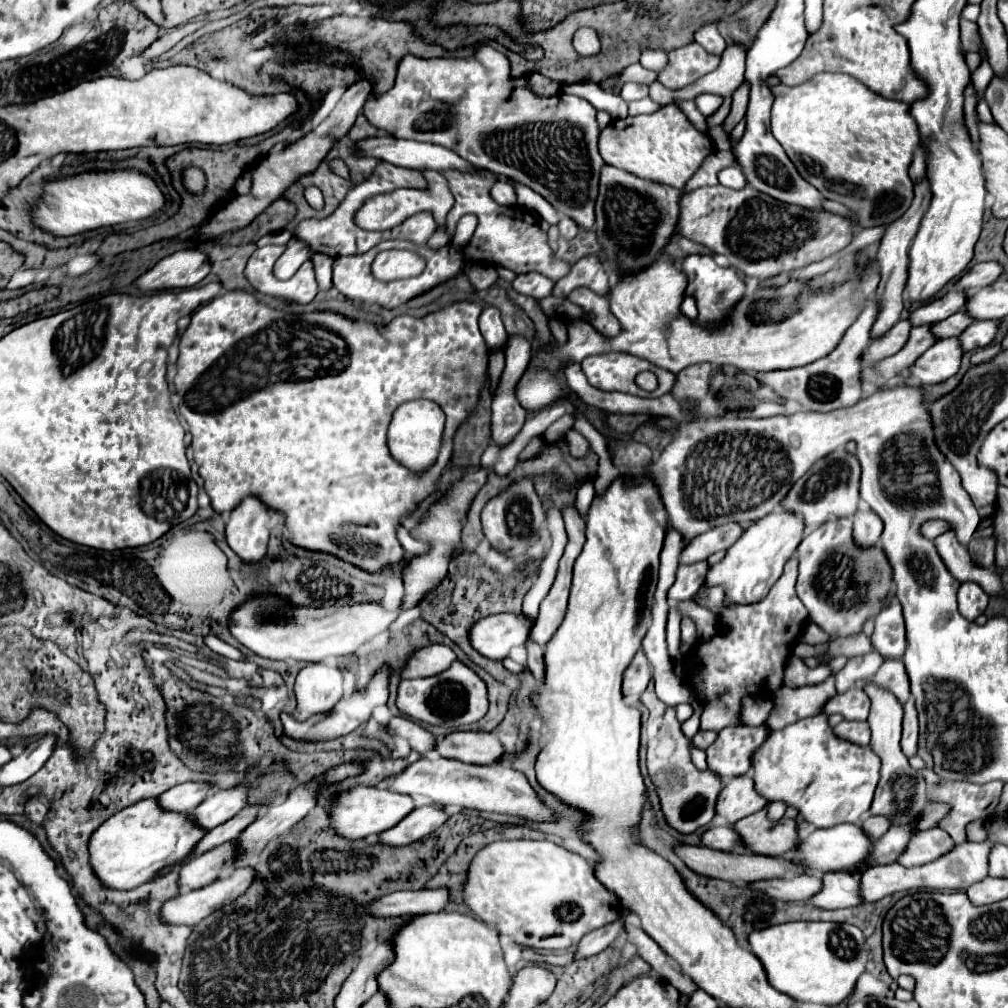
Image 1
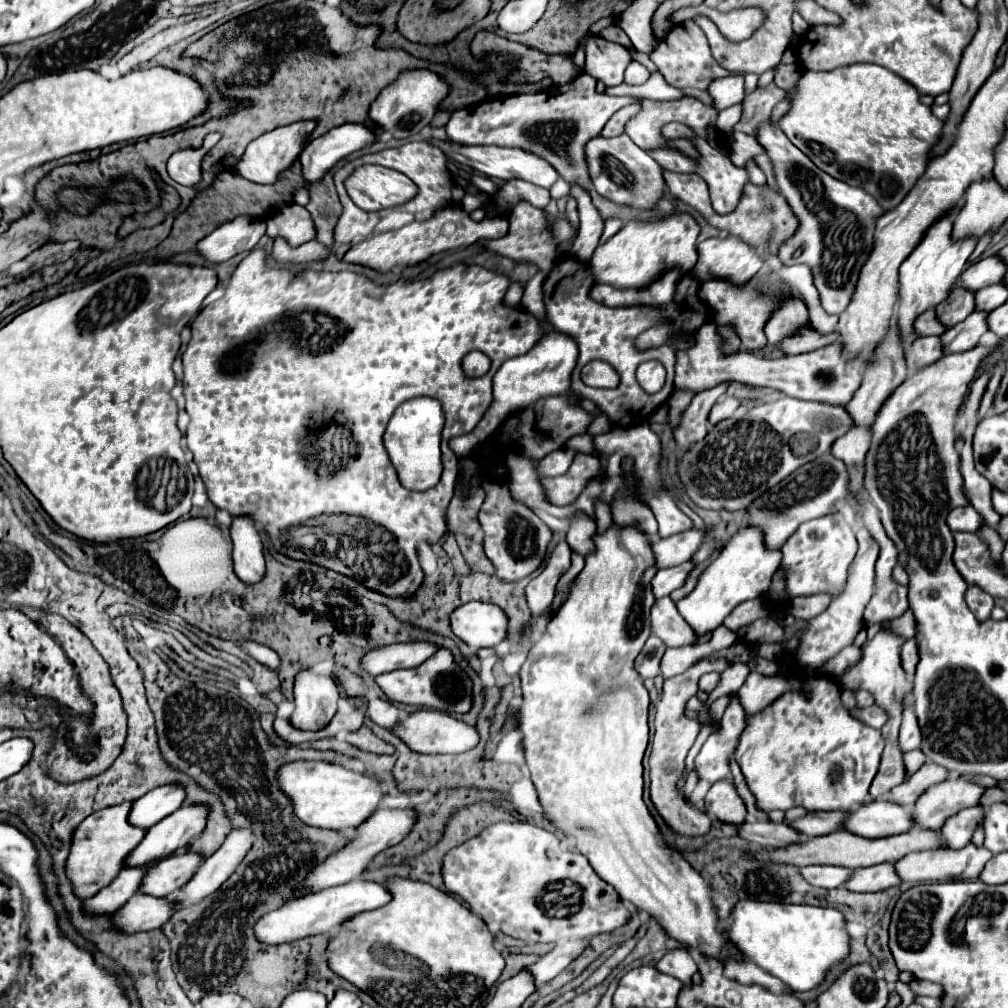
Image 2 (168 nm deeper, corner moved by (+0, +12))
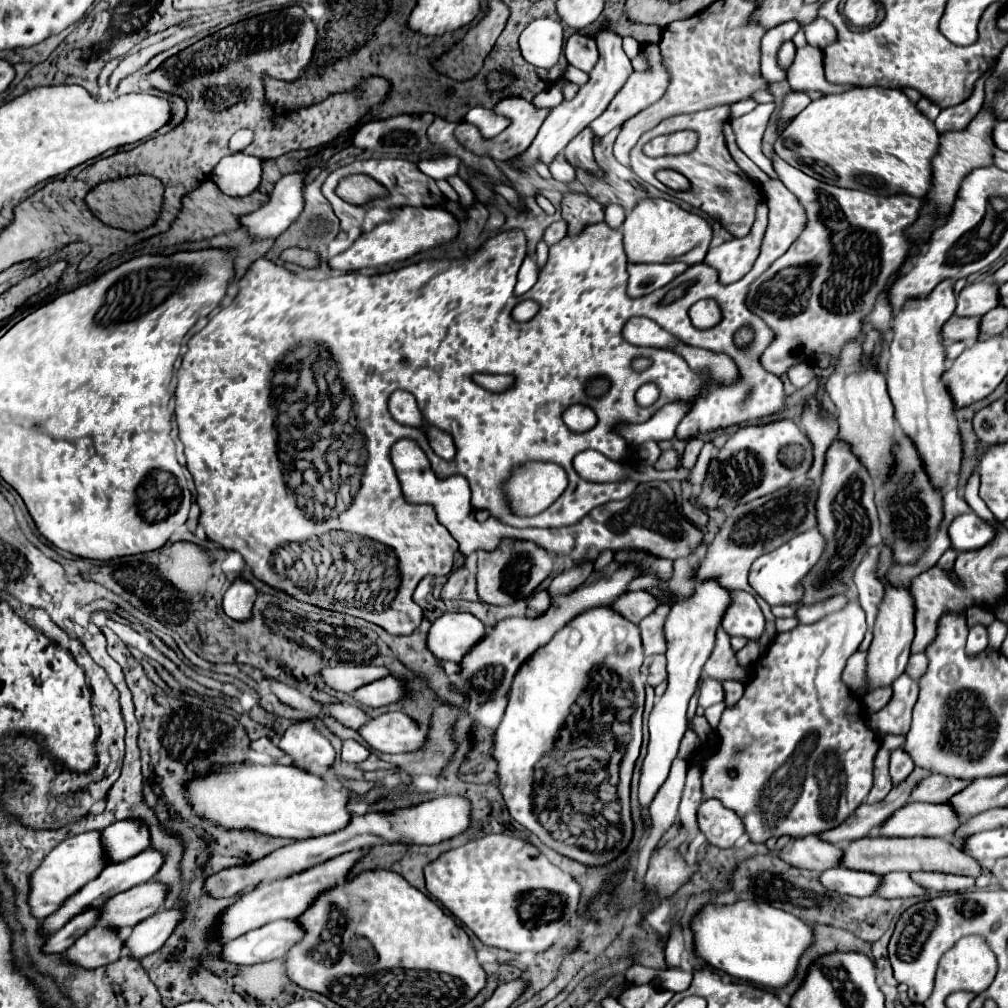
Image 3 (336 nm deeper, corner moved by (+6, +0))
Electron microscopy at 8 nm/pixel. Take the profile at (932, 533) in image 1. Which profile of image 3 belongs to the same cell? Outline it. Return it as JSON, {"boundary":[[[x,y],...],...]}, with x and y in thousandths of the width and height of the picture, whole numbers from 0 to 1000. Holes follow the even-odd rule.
{"boundary":[[[967,509],[951,511],[939,527],[947,547],[973,545],[983,537],[983,533],[987,533],[987,525],[983,525],[983,521],[971,515]]]}

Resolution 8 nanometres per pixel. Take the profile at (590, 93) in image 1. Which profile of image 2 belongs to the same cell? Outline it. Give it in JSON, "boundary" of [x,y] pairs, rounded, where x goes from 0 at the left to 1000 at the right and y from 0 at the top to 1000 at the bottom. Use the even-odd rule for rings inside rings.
{"boundary":[[[735,76],[711,78],[703,84],[703,94],[707,96],[707,106],[717,110],[739,98],[739,80]]]}

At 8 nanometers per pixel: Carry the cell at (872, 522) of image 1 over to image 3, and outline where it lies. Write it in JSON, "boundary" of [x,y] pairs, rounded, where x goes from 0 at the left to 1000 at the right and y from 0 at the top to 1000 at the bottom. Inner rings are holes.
{"boundary":[[[842,594],[842,598],[834,606],[830,606],[826,610],[820,610],[820,612],[816,612],[811,618],[791,620],[787,626],[773,628],[767,634],[767,640],[763,642],[761,652],[757,650],[749,658],[749,662],[747,662],[749,670],[739,680],[739,688],[733,693],[733,697],[727,699],[725,703],[719,703],[719,707],[715,711],[715,717],[711,721],[711,743],[707,743],[707,745],[703,745],[699,749],[689,749],[684,755],[688,759],[697,759],[697,789],[701,793],[705,793],[705,791],[713,793],[719,801],[727,803],[737,813],[739,824],[741,824],[741,828],[745,830],[747,836],[759,836],[763,830],[775,830],[775,828],[797,830],[797,828],[809,828],[809,826],[826,822],[826,820],[834,818],[858,795],[860,787],[864,785],[864,779],[866,779],[866,755],[868,755],[868,749],[870,749],[870,743],[874,741],[874,737],[872,737],[870,729],[864,723],[858,721],[858,703],[854,701],[854,695],[848,693],[848,689],[844,689],[844,686],[840,684],[840,680],[836,680],[836,676],[834,676],[836,660],[838,660],[840,652],[844,652],[850,646],[852,638],[858,632],[858,624],[860,624],[860,620],[858,620],[858,606],[854,604],[854,600],[852,600],[850,594]],[[723,763],[729,763],[731,769],[723,771],[721,769]],[[832,765],[838,765],[838,771],[840,771],[838,781],[832,781]]]}

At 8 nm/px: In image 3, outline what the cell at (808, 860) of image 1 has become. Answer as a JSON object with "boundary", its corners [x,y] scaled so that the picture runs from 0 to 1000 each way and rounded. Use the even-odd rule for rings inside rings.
{"boundary":[[[900,797],[890,803],[870,824],[872,830],[941,830],[953,813],[938,797]]]}

